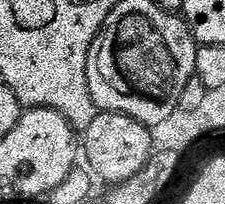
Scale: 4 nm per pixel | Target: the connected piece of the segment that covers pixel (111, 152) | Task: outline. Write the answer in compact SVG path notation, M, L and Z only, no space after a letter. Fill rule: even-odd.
M103 111L99 113L84 129L80 139L80 147L84 152L84 163L99 180L119 185L140 174L156 151L154 145L155 132L145 123L136 121L119 111Z

